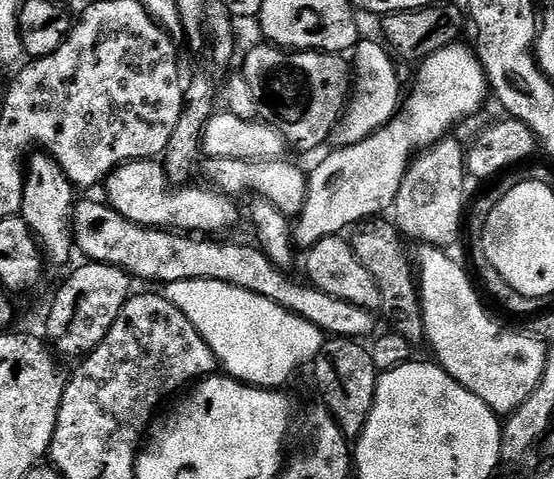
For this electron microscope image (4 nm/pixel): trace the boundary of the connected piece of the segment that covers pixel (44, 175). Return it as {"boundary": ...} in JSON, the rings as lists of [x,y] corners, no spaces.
{"boundary":[[[34,153],[29,156],[24,167],[26,180],[22,194],[22,210],[20,218],[34,234],[39,248],[47,260],[54,263],[66,263],[70,259],[70,250],[76,244],[72,238],[72,214],[76,202],[76,188],[51,155]]]}

